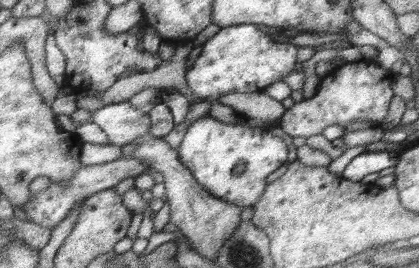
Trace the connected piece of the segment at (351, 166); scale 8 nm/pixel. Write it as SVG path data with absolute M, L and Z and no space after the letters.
M362 152L356 158L352 158L348 162L348 166L342 172L342 178L352 180L352 182L360 182L362 176L370 174L370 172L380 172L384 168L396 166L398 158L394 156L394 152Z

